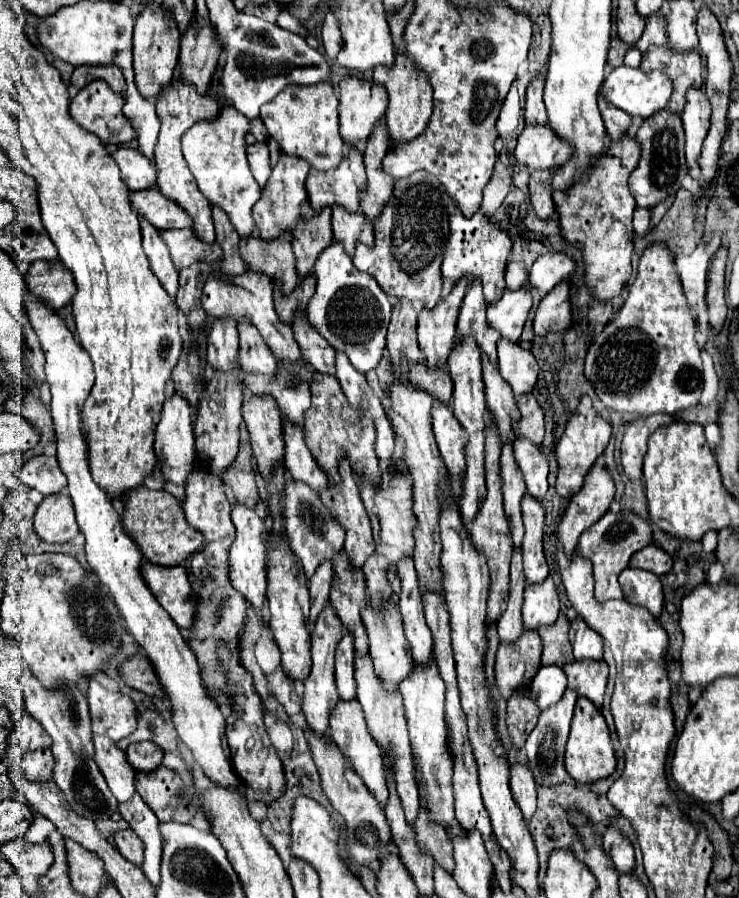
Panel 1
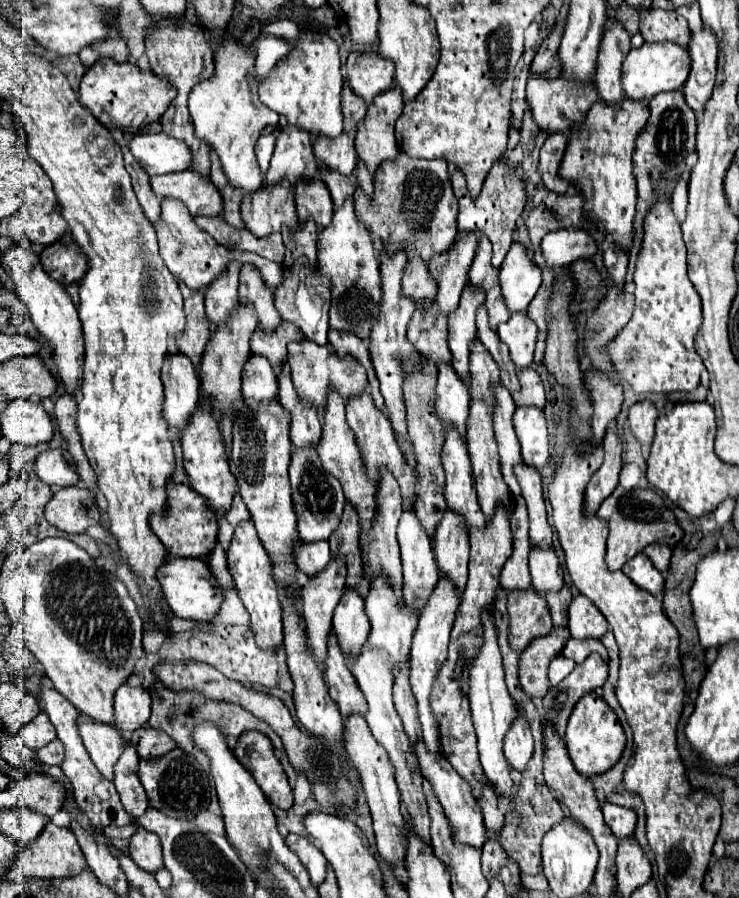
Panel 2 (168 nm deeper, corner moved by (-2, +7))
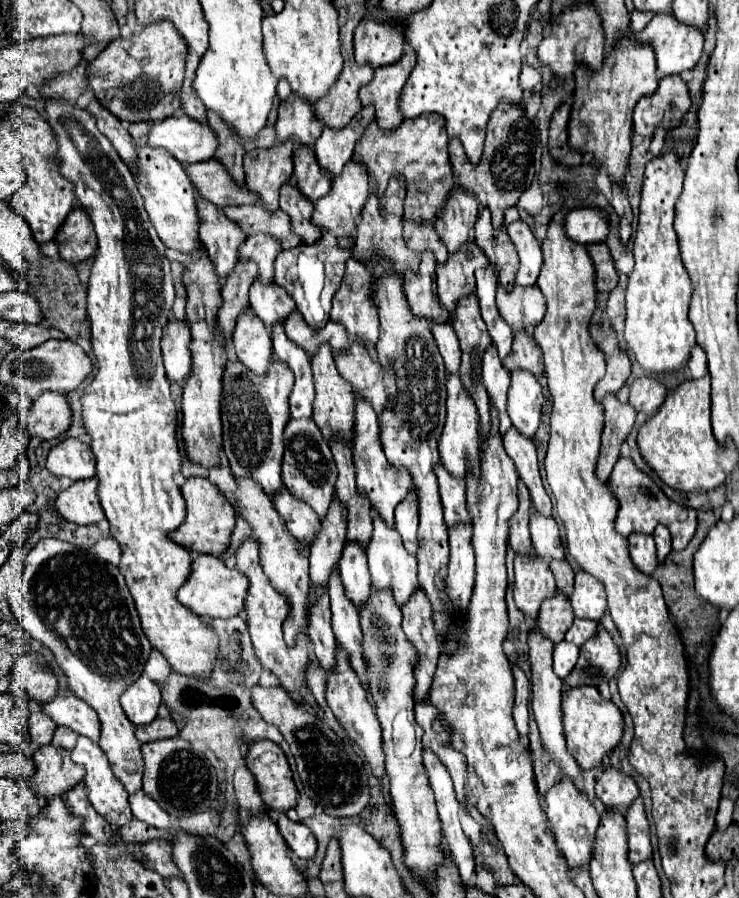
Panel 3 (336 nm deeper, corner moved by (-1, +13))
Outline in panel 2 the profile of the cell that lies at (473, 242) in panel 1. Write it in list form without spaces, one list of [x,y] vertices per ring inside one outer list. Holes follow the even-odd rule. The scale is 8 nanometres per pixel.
[[[498,160],[492,166],[492,170],[488,172],[488,178],[486,178],[478,198],[470,198],[468,196],[466,180],[464,180],[464,174],[460,170],[454,170],[450,180],[452,180],[454,196],[458,198],[458,204],[460,204],[460,210],[458,210],[458,230],[460,230],[460,236],[464,236],[464,234],[486,236],[492,242],[492,246],[494,246],[492,266],[500,268],[500,264],[504,262],[504,258],[506,258],[506,254],[508,254],[508,250],[510,250],[510,246],[514,242],[516,220],[522,214],[524,202],[526,202],[520,168],[512,170],[512,168],[508,168],[506,160]]]

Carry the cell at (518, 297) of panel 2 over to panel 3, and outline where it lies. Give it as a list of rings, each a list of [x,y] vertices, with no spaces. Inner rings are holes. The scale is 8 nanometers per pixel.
[[[523,220],[507,224],[507,232],[509,232],[509,236],[511,236],[511,240],[519,252],[519,260],[521,260],[515,284],[531,286],[537,282],[537,276],[539,276],[539,270],[543,264],[541,246],[535,240],[531,228]]]

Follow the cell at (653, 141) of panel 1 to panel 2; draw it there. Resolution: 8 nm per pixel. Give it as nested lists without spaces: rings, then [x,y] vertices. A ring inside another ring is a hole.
[[[680,90],[676,92],[664,92],[656,94],[656,98],[650,100],[650,118],[646,128],[636,140],[636,152],[634,152],[634,166],[646,170],[648,174],[658,168],[660,174],[666,174],[668,170],[680,166],[684,162],[684,156],[688,156],[688,150],[694,150],[696,142],[696,116],[684,102],[684,94]]]

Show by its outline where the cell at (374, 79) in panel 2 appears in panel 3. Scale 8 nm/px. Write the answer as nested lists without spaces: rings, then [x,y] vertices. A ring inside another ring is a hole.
[[[363,18],[355,30],[355,58],[359,64],[369,62],[373,68],[399,60],[405,52],[405,36],[391,28],[387,20]]]

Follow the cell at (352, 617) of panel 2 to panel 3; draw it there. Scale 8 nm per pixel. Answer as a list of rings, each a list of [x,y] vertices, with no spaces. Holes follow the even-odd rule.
[[[345,540],[345,550],[339,560],[339,570],[349,600],[357,608],[361,608],[371,594],[371,576],[367,568],[365,550],[357,542]]]

